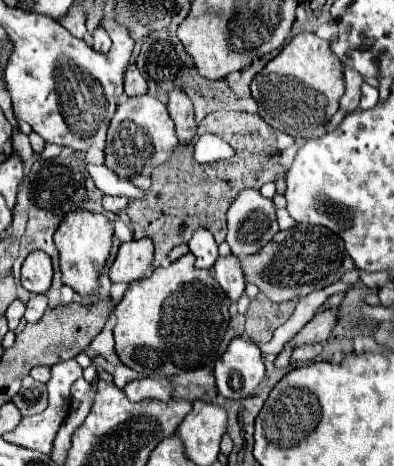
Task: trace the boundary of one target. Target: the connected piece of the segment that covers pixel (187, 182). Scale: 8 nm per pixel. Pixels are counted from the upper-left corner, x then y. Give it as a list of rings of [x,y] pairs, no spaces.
[[[212,112],[200,122],[198,132],[220,136],[234,148],[234,156],[228,160],[198,164],[192,158],[192,144],[180,144],[166,160],[168,164],[154,168],[152,186],[146,190],[146,196],[140,200],[130,198],[124,210],[132,220],[134,238],[150,238],[154,242],[154,268],[160,266],[174,246],[188,242],[198,228],[210,230],[216,242],[222,244],[226,238],[226,210],[234,202],[236,194],[244,188],[260,188],[266,182],[284,180],[286,176],[280,162],[280,150],[276,148],[278,132],[258,114]]]

